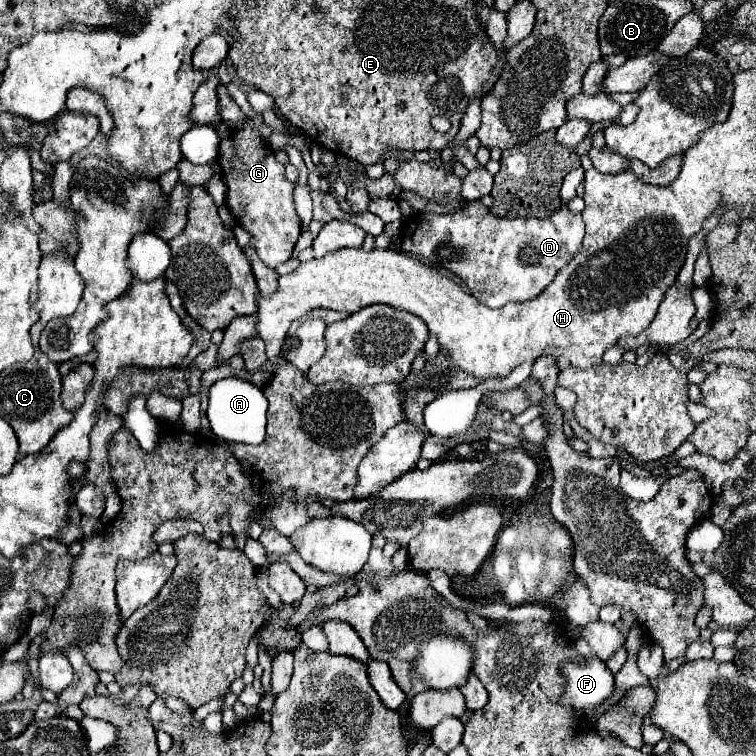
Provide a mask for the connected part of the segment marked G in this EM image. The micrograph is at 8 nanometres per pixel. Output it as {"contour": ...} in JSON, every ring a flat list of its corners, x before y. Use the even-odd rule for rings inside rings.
{"contour":[[249,119,245,129,235,129,221,141,219,165,227,185,227,205,231,215,251,233,261,261,269,267,277,267,293,257,295,241,301,235,301,223,293,203,295,185,287,181,285,167,275,159,273,149,267,147,261,133,255,131,251,123,261,123,261,119]]}

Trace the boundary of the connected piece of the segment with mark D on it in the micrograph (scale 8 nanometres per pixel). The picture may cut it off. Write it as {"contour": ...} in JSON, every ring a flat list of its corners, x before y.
{"contour":[[481,199,467,203,467,207,437,215,437,213,417,213,405,225,405,239,401,249,409,255,419,255,423,259,433,261,435,265,445,267,447,271,455,273,465,281,471,293,489,307,503,307,511,301,527,301,535,299,543,289,555,279,555,275,573,259,573,255,581,249,581,241,585,235,585,225,581,215,569,213,561,207,547,219,537,217,515,217,515,219,501,219,493,215]]}

